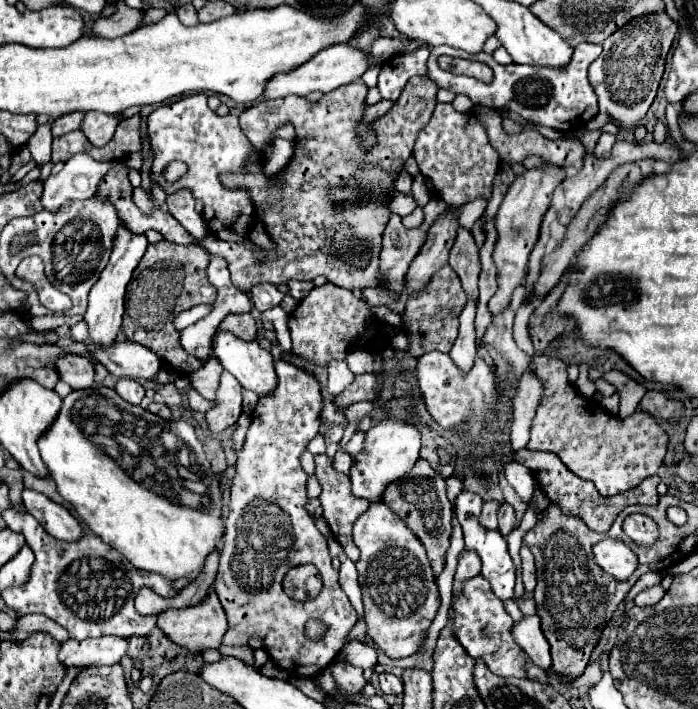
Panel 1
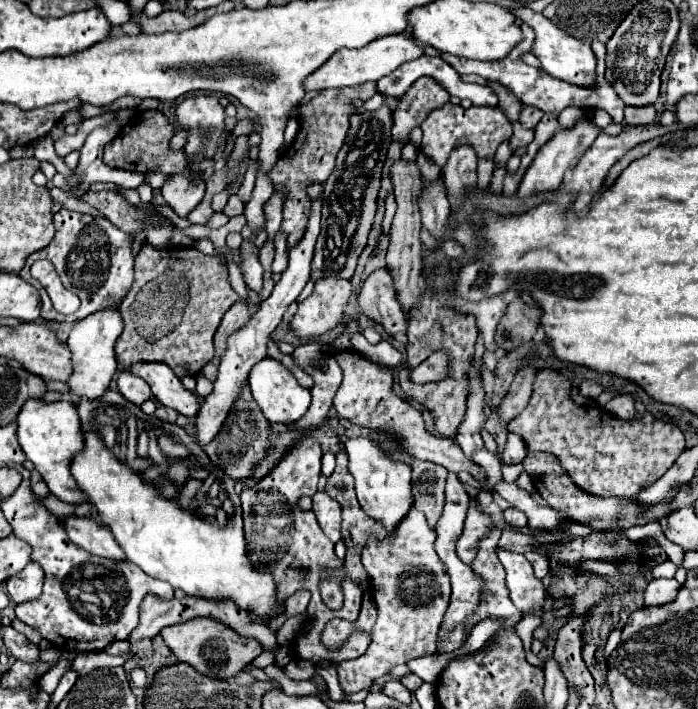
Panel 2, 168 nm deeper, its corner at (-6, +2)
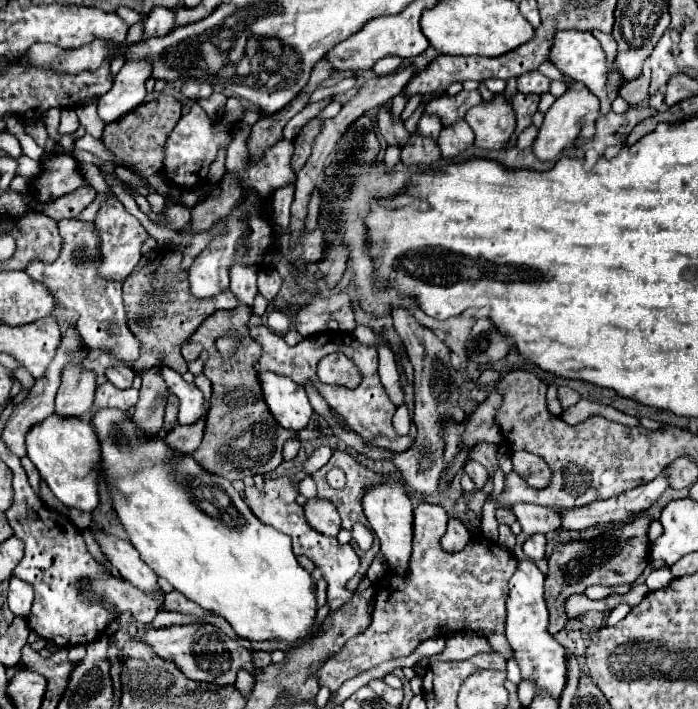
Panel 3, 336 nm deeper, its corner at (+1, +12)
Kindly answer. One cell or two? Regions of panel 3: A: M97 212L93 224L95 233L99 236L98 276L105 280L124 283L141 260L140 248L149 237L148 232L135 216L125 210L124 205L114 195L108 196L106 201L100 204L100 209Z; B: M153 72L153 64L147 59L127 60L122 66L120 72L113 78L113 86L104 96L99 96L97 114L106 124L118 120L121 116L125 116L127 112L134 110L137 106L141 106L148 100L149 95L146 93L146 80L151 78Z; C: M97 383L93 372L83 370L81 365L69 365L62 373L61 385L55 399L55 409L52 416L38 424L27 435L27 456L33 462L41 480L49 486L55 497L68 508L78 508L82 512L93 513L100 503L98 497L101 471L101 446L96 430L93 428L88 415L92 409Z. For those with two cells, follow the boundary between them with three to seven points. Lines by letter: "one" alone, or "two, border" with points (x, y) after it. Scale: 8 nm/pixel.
A: one
B: one
C: two, border (53, 415), (57, 415), (60, 418), (87, 418)

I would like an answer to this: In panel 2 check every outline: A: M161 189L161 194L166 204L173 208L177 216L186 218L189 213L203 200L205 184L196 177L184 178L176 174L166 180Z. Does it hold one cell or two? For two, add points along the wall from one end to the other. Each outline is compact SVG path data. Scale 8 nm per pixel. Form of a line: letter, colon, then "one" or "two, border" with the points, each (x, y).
A: one

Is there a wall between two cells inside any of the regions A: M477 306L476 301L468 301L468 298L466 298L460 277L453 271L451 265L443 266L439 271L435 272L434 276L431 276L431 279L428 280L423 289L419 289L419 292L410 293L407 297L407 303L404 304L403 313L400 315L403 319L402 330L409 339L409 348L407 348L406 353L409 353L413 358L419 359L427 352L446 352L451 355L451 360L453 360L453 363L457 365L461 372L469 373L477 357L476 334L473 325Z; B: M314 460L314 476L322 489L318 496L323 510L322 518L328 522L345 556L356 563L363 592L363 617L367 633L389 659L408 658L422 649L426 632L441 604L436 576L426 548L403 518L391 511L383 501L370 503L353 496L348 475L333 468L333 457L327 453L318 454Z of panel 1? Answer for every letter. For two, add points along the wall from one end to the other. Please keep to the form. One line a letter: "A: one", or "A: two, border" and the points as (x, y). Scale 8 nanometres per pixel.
A: two, border (468, 301), (459, 313), (458, 333), (450, 350), (447, 352)
B: two, border (371, 503), (352, 526), (352, 540), (359, 551), (356, 563)

